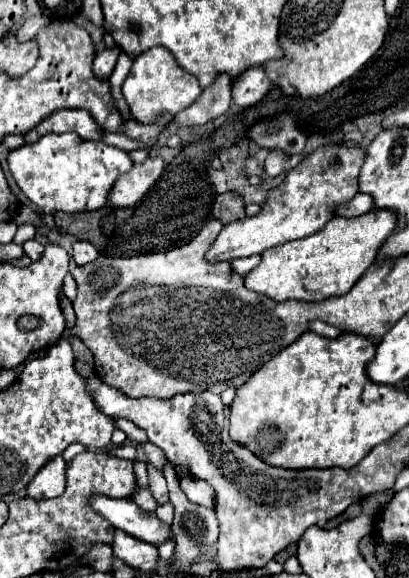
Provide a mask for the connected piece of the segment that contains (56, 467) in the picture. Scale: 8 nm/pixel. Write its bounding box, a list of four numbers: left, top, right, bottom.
[28,456,66,500]

